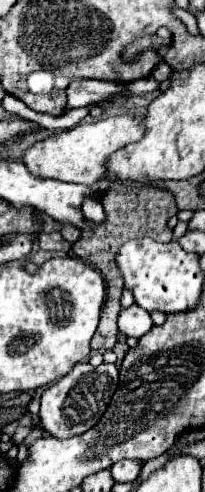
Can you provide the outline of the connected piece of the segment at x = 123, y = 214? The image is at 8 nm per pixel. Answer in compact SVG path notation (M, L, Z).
M117 181L115 187L111 187L105 193L105 197L101 199L101 205L105 209L105 221L101 221L101 223L85 221L81 227L81 237L73 243L75 255L81 257L85 263L95 265L103 273L103 279L107 283L107 295L105 295L103 311L101 311L101 321L91 339L93 351L109 351L115 345L117 333L119 333L117 317L121 311L119 299L123 293L123 283L121 283L121 275L117 275L117 267L115 267L117 247L125 239L137 237L137 235L149 235L151 239L157 239L157 241L171 241L173 229L167 225L167 221L169 221L169 217L173 217L179 211L173 195L169 191L155 189L149 185L139 185L139 183L121 183L121 181Z

